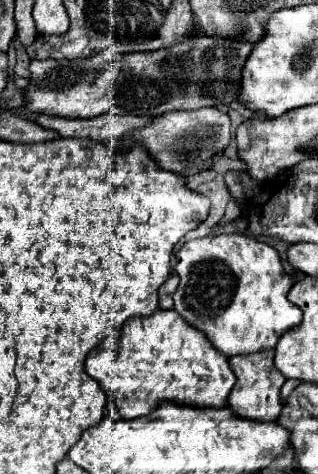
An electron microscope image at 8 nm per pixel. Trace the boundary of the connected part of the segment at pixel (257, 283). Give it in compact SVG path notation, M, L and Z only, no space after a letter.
M218 234L186 242L176 252L176 274L180 276L180 284L174 292L174 310L190 326L204 332L212 346L228 358L274 348L280 336L302 320L302 310L286 298L292 278L284 272L278 252L246 234Z

